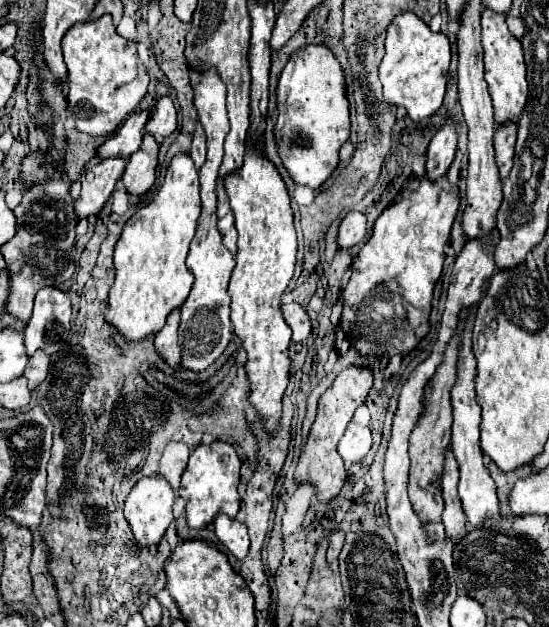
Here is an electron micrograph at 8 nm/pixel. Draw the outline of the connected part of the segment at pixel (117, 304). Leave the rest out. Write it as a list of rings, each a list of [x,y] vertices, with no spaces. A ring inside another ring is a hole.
[[[177,154],[165,174],[165,182],[151,204],[137,210],[125,224],[121,238],[115,244],[113,264],[115,264],[115,282],[109,290],[109,312],[105,322],[111,324],[127,342],[143,342],[149,336],[155,336],[161,326],[165,326],[167,316],[181,308],[189,290],[193,288],[193,274],[185,266],[189,244],[195,236],[199,220],[199,182],[197,168],[189,154]]]

